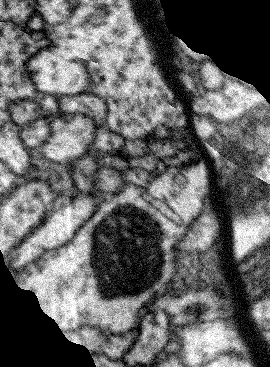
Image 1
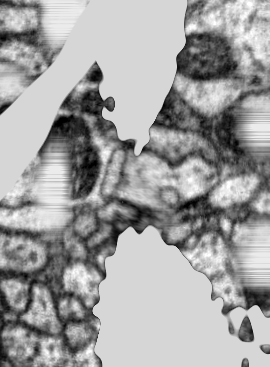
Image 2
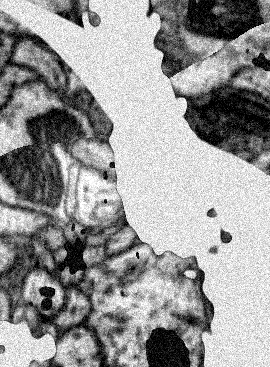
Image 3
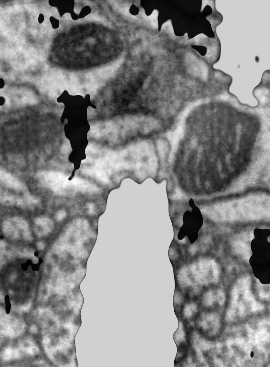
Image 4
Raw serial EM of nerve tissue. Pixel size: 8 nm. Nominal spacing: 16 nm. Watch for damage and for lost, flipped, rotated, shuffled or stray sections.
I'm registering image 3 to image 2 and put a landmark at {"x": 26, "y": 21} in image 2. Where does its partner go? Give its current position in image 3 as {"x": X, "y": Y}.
{"x": 58, "y": 5}

